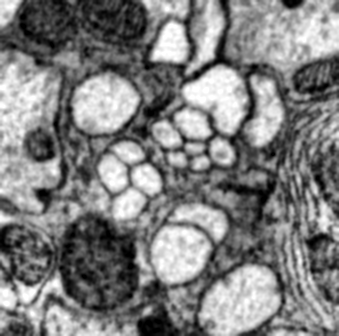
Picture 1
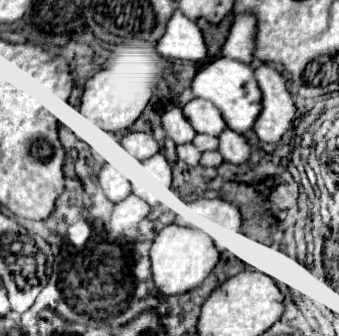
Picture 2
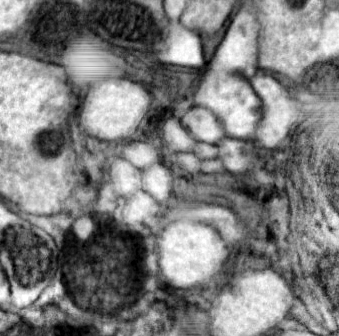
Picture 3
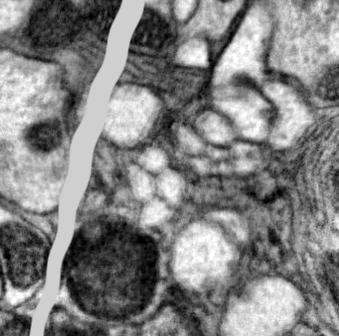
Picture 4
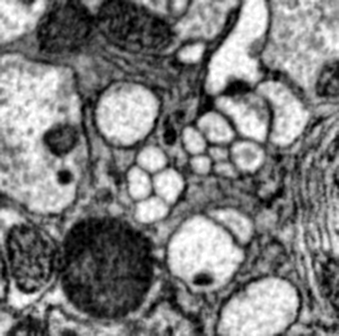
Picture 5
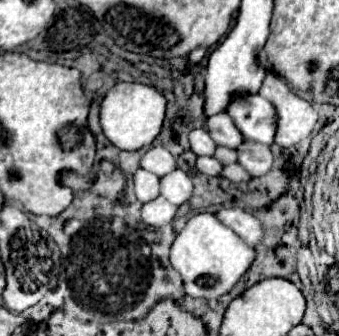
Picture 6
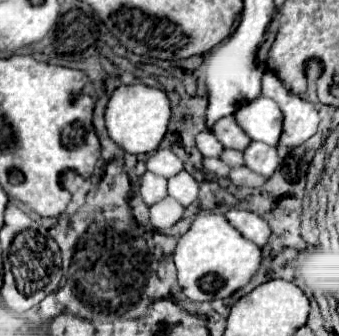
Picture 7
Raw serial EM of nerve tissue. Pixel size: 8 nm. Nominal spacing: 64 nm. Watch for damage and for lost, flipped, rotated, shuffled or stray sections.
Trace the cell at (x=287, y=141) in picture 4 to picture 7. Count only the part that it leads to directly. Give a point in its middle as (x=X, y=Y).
(x=301, y=121)

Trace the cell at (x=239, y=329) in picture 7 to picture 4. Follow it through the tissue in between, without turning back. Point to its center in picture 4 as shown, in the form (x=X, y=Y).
(x=269, y=308)

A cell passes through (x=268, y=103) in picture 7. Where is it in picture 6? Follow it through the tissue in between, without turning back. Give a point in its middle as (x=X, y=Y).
(x=255, y=116)

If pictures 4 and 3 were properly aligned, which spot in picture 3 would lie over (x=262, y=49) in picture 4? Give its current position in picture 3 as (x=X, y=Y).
(x=255, y=46)

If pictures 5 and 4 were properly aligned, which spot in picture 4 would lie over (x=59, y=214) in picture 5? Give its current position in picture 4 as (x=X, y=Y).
(x=52, y=211)

